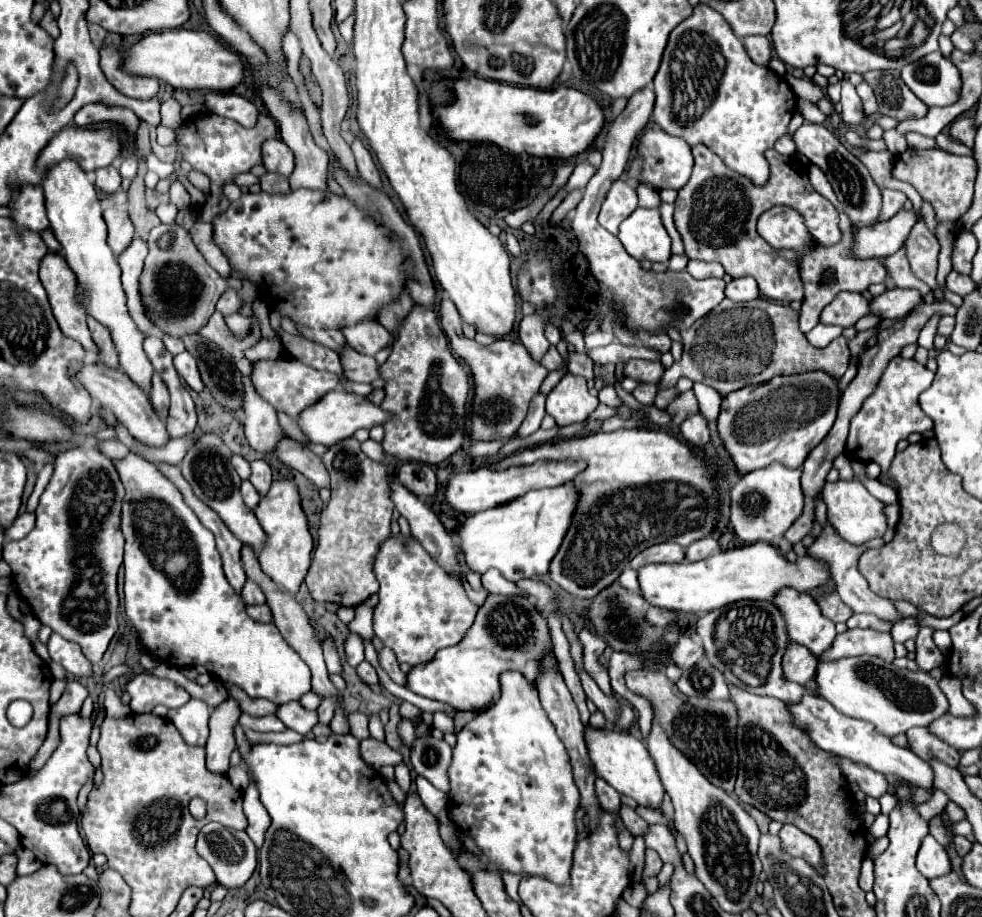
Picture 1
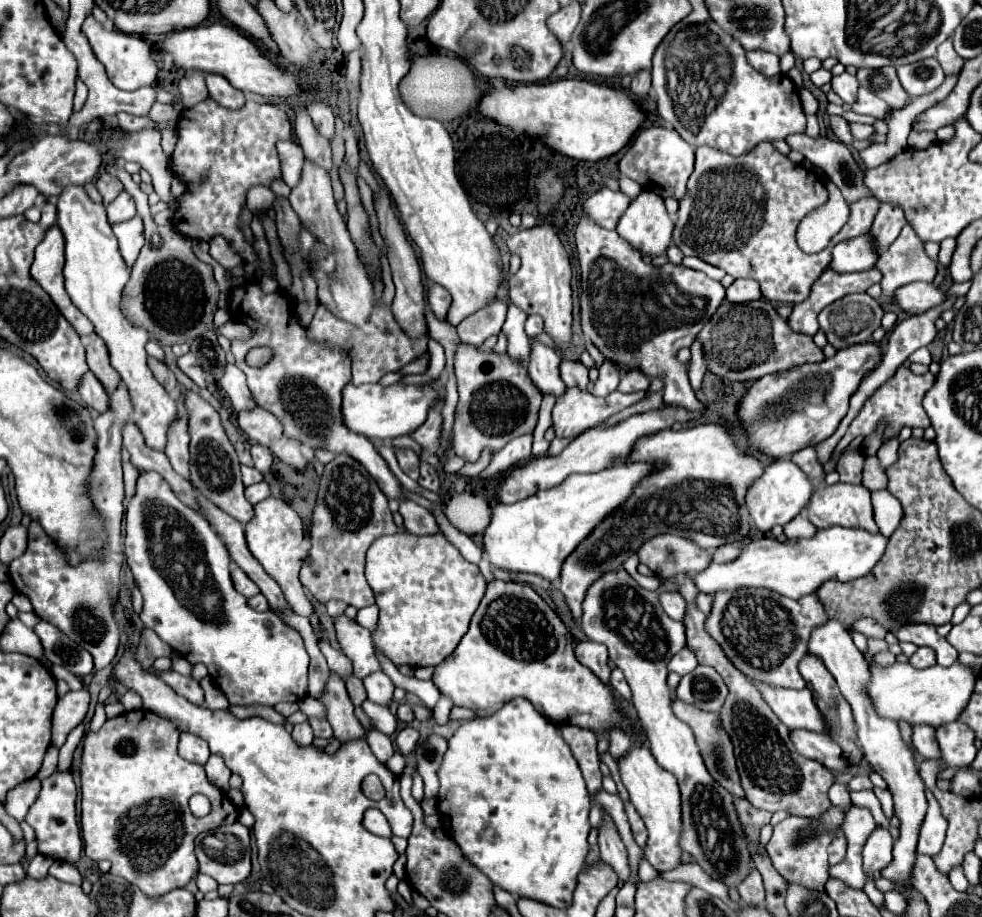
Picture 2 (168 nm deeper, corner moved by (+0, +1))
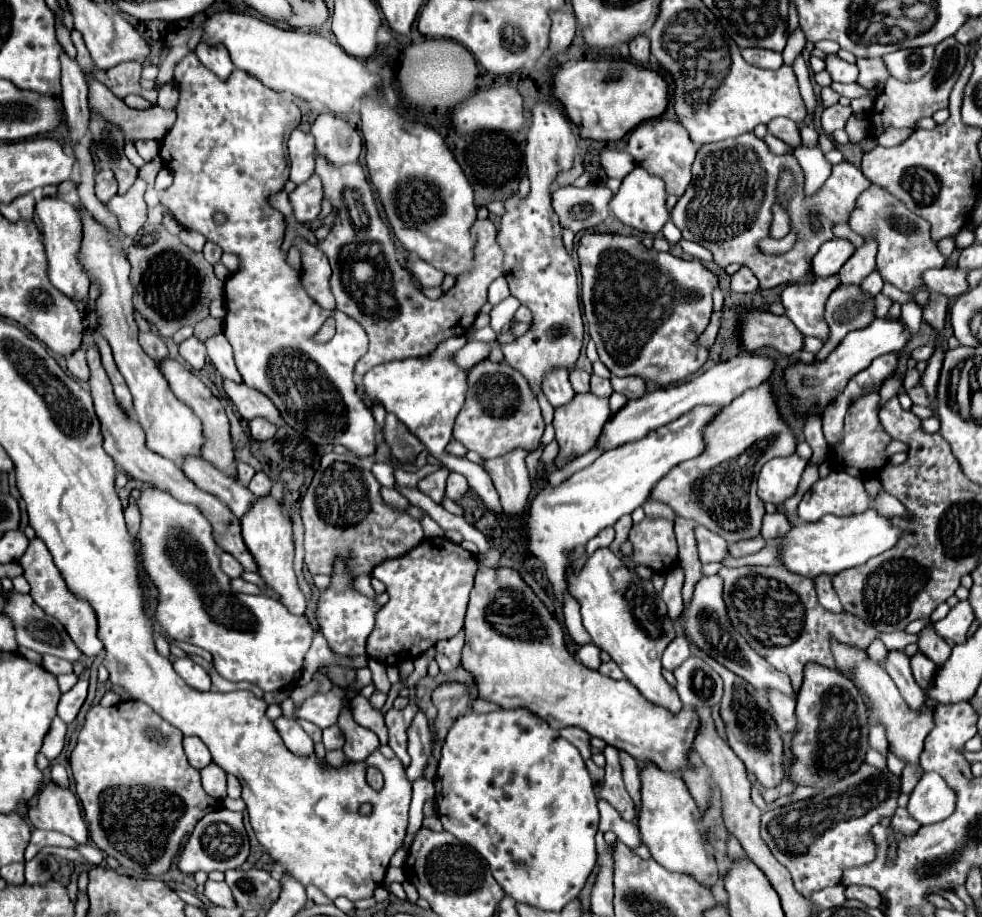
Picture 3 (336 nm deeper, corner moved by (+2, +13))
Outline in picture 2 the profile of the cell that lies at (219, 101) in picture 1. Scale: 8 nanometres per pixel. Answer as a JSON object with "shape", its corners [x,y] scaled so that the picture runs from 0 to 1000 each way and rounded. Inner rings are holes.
{"shape":[[[209,82],[209,91],[211,91],[211,97],[213,97],[213,104],[217,110],[221,110],[223,115],[231,117],[231,119],[245,119],[249,115],[249,101],[235,95],[231,91],[231,86],[227,86],[225,82]]]}

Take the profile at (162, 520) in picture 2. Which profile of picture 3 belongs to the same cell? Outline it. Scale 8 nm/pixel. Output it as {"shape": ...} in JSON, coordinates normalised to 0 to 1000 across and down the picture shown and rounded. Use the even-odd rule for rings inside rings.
{"shape":[[[148,533],[140,551],[144,555],[144,577],[140,583],[140,592],[144,594],[144,616],[162,642],[160,677],[170,692],[213,710],[217,714],[219,730],[233,743],[256,743],[268,754],[298,749],[298,736],[309,727],[311,712],[315,710],[319,697],[319,686],[313,675],[309,671],[296,671],[282,653],[272,649],[235,647],[233,629],[223,621],[221,612],[225,599],[217,590],[213,568],[205,562],[205,557],[201,557],[201,553],[192,553],[160,533]]]}

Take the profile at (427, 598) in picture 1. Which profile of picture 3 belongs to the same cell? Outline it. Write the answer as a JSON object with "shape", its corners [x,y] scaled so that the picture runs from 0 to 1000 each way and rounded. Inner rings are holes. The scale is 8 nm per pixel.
{"shape":[[[445,586],[439,590],[433,588],[416,603],[402,607],[402,610],[392,610],[390,614],[382,616],[380,629],[384,629],[386,634],[392,636],[398,653],[384,668],[382,686],[378,688],[378,692],[374,697],[374,714],[392,725],[406,725],[410,721],[423,721],[445,699],[463,695],[471,686],[471,675],[474,675],[478,647],[482,642],[482,631],[484,631],[486,618],[488,616],[480,603],[476,603],[469,594],[465,594],[453,586]]]}

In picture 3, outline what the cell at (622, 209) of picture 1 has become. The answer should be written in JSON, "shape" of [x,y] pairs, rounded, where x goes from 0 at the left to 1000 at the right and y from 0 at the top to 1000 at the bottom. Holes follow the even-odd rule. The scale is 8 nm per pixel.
{"shape":[[[600,202],[600,204],[571,204],[561,210],[563,228],[569,234],[569,243],[573,250],[581,250],[586,256],[600,252],[602,248],[614,243],[620,237],[620,219],[624,210],[616,202]]]}

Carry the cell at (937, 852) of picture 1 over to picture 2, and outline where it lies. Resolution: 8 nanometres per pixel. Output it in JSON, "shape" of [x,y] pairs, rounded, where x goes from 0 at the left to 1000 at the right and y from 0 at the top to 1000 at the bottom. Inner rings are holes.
{"shape":[[[943,860],[945,881],[944,891],[940,895],[940,902],[936,906],[936,921],[934,921],[934,930],[938,932],[946,932],[952,935],[956,932],[958,924],[960,924],[960,915],[962,915],[962,906],[964,906],[964,895],[958,889],[956,876],[952,874],[950,864]]]}

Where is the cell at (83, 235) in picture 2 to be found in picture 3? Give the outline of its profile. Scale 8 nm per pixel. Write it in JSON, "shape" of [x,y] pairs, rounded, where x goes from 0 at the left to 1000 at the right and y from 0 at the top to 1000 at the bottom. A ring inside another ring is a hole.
{"shape":[[[95,237],[85,239],[85,265],[82,265],[80,282],[82,289],[87,291],[87,298],[91,302],[97,302],[103,313],[103,324],[99,326],[97,333],[101,341],[103,363],[111,372],[117,396],[135,431],[135,448],[150,474],[150,487],[160,496],[174,501],[184,511],[186,503],[192,496],[205,498],[205,487],[209,485],[207,463],[199,455],[199,450],[176,431],[160,396],[146,385],[140,372],[140,352],[135,348],[135,330],[133,330],[135,311],[131,306],[131,293],[133,293],[131,285],[127,276],[121,272],[121,265],[113,256],[113,252],[103,243],[99,243]]]}

